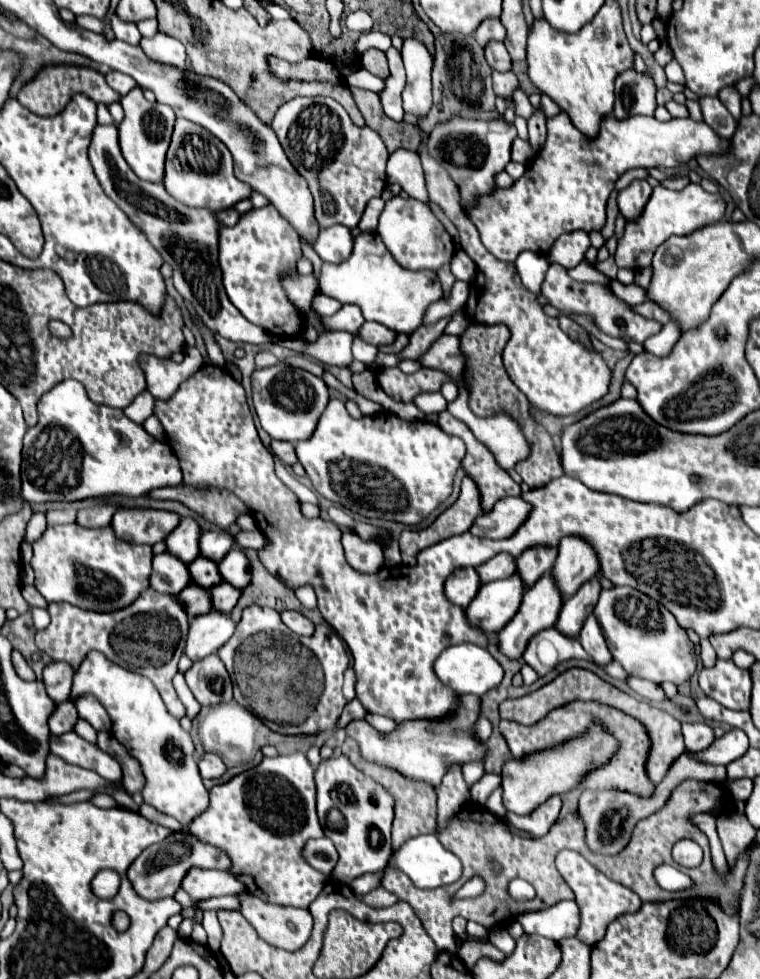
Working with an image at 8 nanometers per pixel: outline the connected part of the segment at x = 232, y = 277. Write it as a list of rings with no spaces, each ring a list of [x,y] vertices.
[[[272,204],[252,208],[250,212],[242,214],[238,224],[224,226],[218,238],[218,262],[230,302],[246,320],[262,326],[274,338],[300,336],[304,330],[302,312],[290,304],[290,298],[282,288],[282,276],[296,270],[300,256],[302,248],[296,230],[278,214]]]

